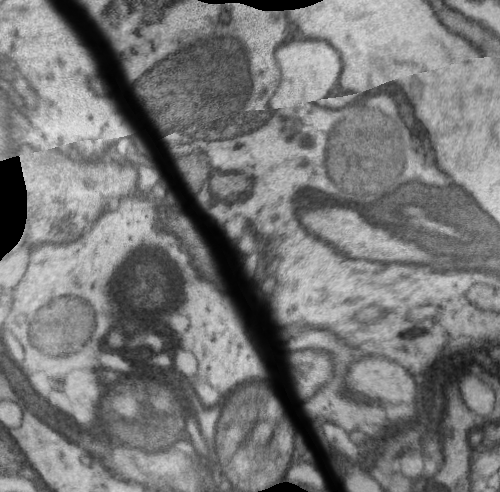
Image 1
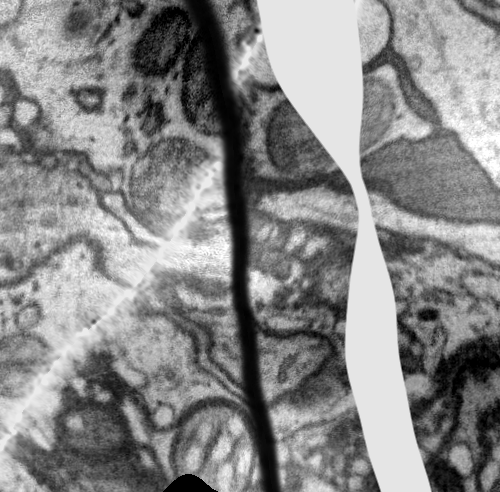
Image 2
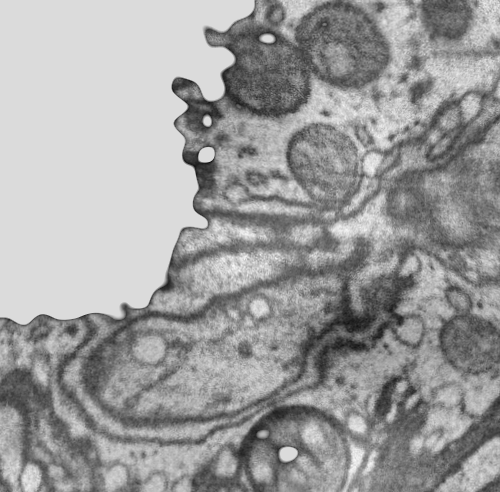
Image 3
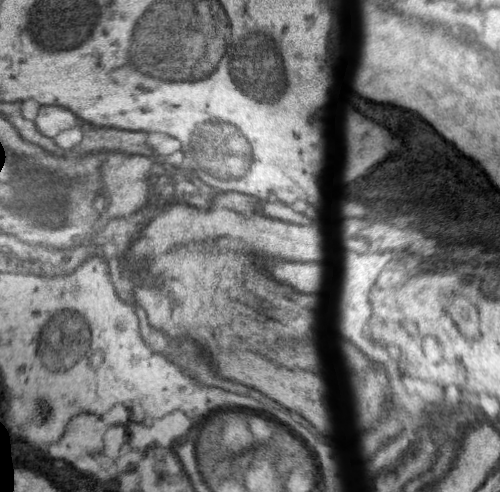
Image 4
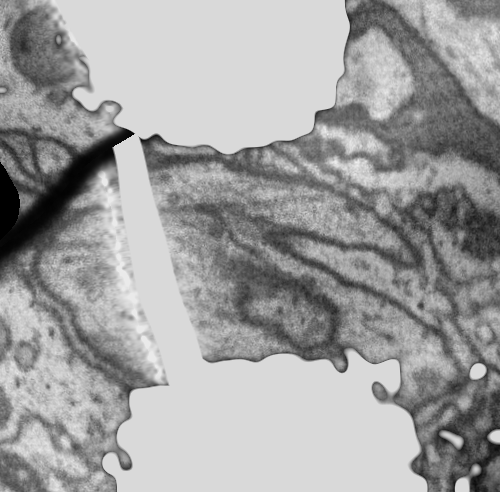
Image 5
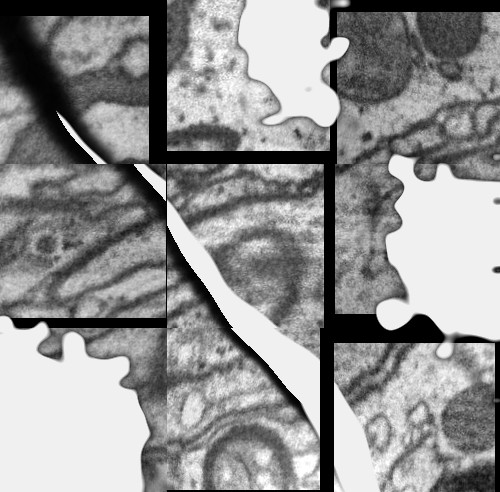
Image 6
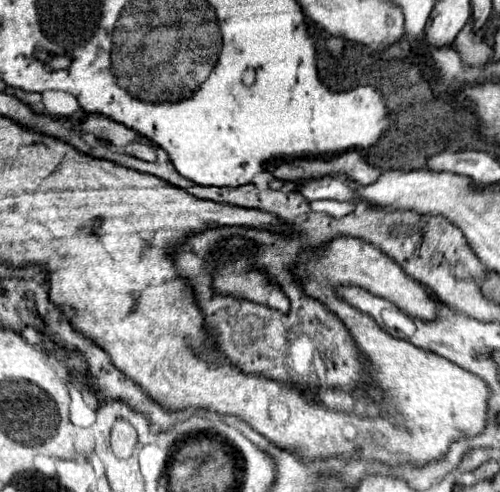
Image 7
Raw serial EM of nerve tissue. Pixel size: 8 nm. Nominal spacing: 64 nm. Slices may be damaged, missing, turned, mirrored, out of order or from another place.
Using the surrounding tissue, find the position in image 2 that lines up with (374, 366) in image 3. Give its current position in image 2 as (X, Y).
(129, 361)

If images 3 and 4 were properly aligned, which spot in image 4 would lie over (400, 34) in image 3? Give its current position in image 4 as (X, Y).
(123, 33)

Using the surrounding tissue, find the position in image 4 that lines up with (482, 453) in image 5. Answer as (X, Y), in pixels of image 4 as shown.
(443, 491)

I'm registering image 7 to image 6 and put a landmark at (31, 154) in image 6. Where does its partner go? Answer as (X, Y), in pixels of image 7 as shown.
(451, 134)

